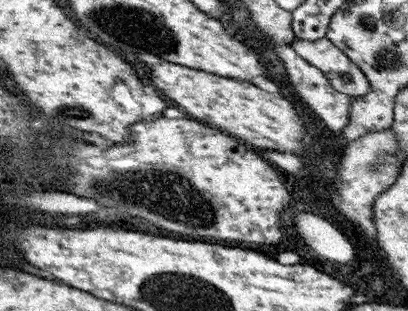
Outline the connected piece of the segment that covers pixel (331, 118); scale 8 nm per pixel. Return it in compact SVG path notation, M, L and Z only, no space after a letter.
M275 45L274 50L284 63L288 82L292 86L292 90L298 94L298 98L308 106L308 110L320 122L324 122L330 130L340 132L349 123L349 106L353 97L334 90L322 71L317 70L315 66L300 58L291 45Z

